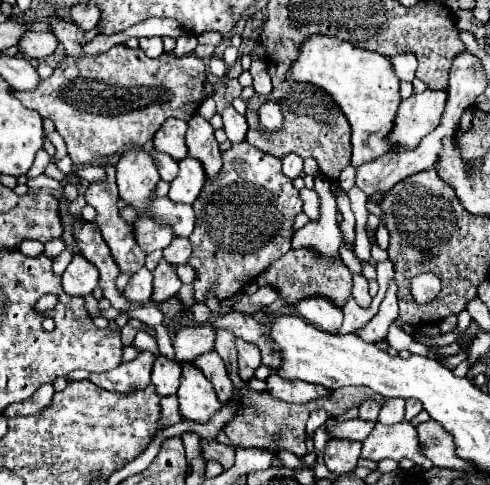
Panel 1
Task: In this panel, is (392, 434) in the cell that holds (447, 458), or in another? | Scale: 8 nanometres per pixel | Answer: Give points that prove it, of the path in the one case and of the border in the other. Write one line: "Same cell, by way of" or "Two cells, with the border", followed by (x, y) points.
Two cells, with the border (416, 427), (421, 446)

